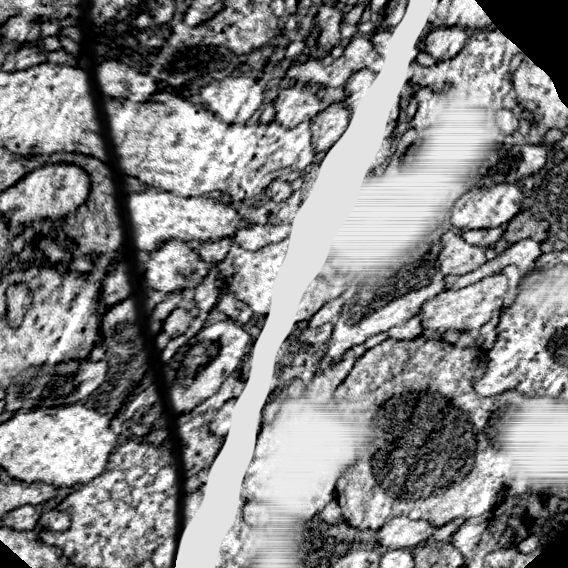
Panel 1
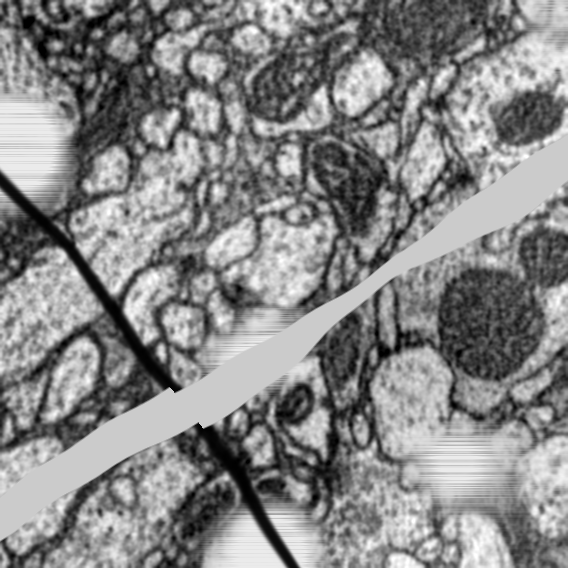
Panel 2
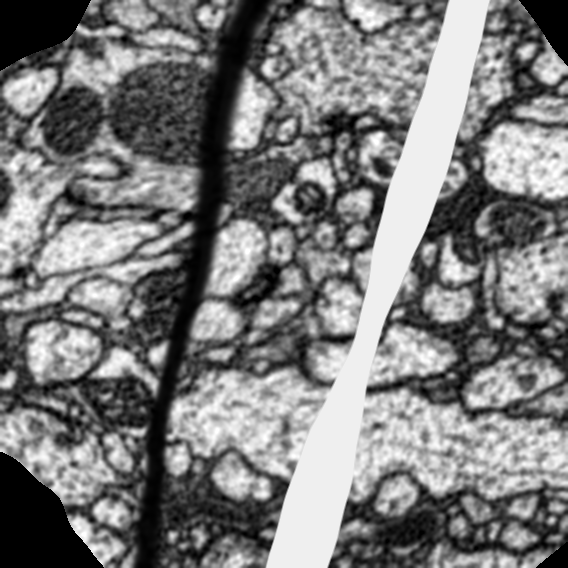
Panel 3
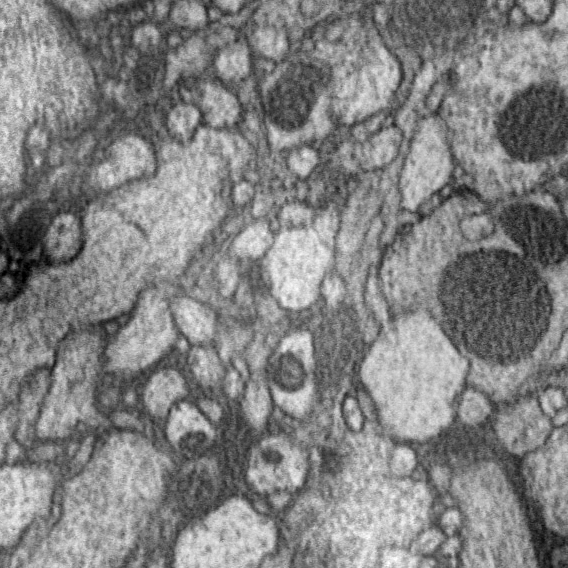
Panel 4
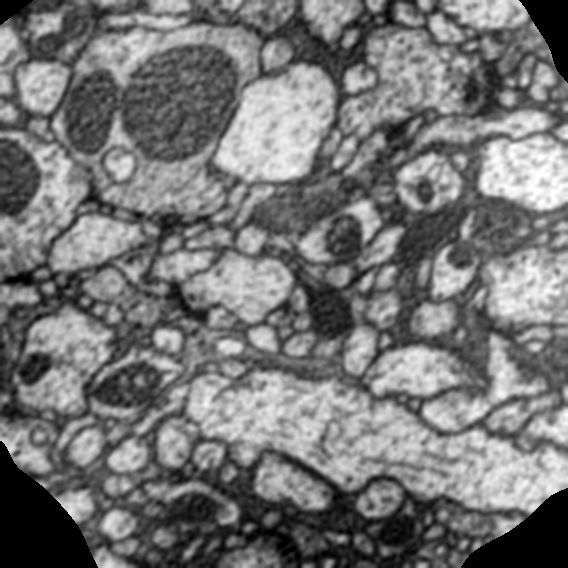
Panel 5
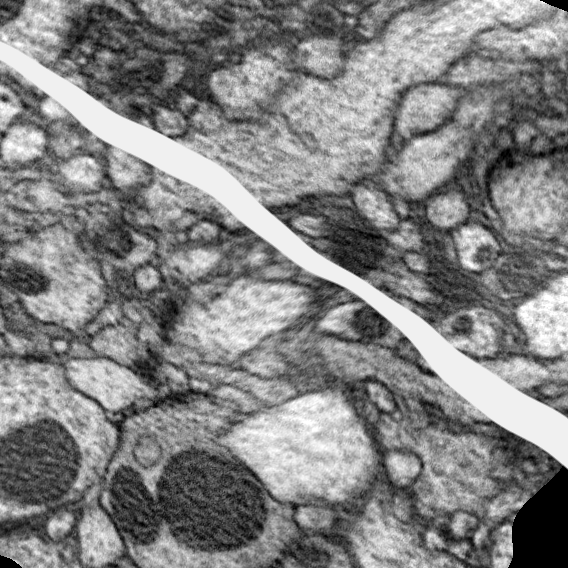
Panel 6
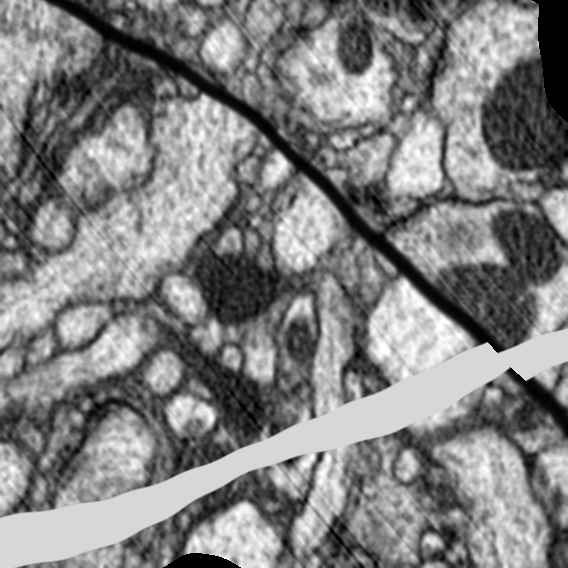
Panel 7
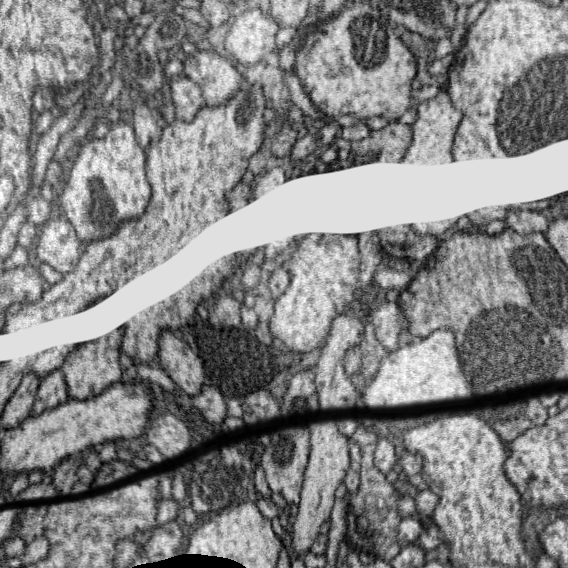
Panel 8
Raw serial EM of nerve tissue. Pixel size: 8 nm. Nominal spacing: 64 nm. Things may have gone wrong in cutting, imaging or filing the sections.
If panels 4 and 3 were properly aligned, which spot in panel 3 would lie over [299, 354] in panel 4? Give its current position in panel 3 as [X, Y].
[290, 201]

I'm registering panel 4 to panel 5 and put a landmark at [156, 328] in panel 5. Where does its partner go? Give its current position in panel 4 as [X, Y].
[321, 159]

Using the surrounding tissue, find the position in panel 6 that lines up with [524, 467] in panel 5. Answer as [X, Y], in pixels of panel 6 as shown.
[481, 20]

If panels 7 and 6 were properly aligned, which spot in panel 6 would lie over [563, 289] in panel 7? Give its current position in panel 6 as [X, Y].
[158, 557]

